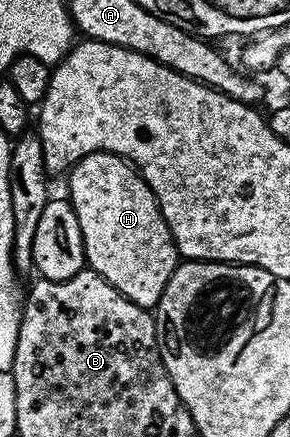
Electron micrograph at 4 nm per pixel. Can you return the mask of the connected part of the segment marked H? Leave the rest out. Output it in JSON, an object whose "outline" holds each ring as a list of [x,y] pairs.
{"outline":[[[91,153],[80,158],[67,174],[67,200],[72,203],[74,215],[78,215],[78,227],[82,227],[84,240],[84,259],[87,268],[93,269],[98,276],[106,279],[126,299],[138,307],[152,311],[162,299],[162,291],[170,275],[178,264],[176,244],[172,232],[160,213],[160,204],[152,193],[151,187],[135,168],[123,157],[113,153]]]}

